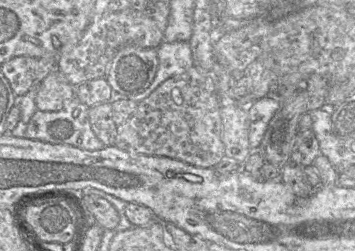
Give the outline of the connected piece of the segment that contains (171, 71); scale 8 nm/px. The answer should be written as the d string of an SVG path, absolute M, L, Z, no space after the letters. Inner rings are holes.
M163 41L156 50L159 65L154 80L143 92L128 96L130 100L141 102L164 81L188 71L194 65L189 42Z

